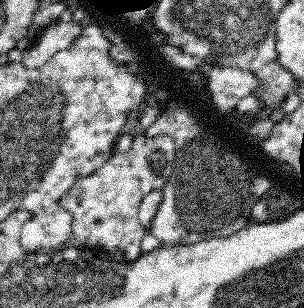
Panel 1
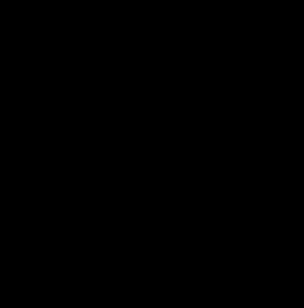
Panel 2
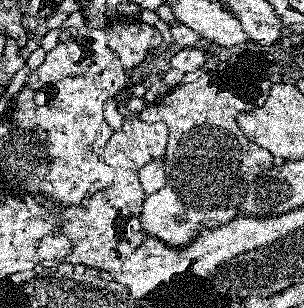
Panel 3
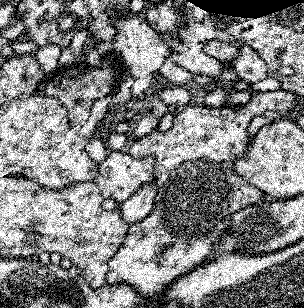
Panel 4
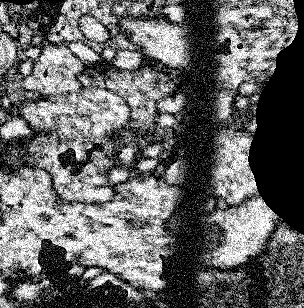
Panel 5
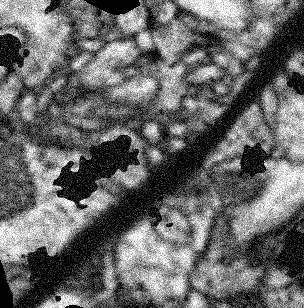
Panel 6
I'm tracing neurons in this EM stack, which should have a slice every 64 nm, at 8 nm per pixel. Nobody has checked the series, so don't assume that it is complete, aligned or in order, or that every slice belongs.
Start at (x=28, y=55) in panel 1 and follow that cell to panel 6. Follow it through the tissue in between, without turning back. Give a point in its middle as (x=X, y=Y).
(x=99, y=74)

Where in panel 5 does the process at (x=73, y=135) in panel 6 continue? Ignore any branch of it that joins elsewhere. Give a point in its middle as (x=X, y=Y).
(x=17, y=128)

